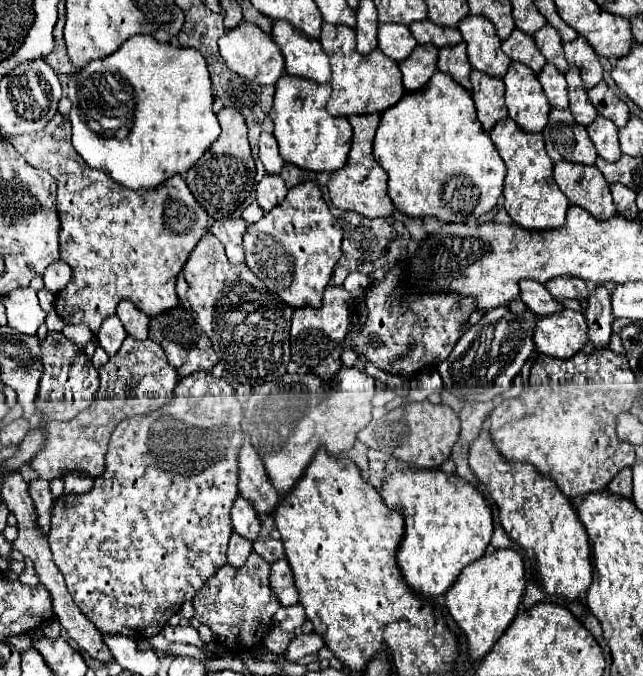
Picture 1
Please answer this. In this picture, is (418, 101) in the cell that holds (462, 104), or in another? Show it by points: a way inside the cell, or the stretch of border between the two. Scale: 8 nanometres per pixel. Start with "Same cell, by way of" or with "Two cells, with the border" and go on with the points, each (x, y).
Same cell, by way of (439, 110)

